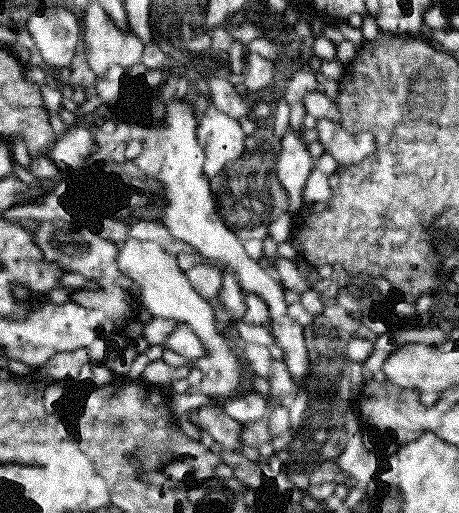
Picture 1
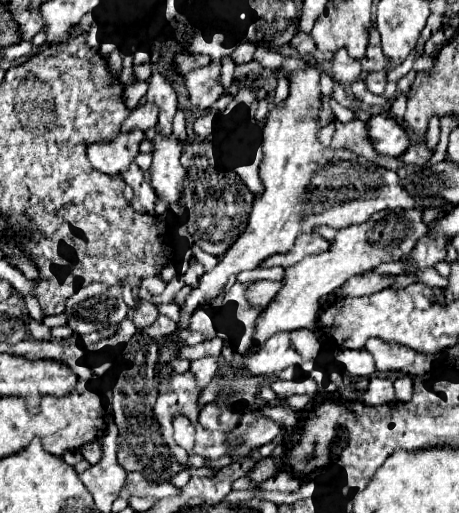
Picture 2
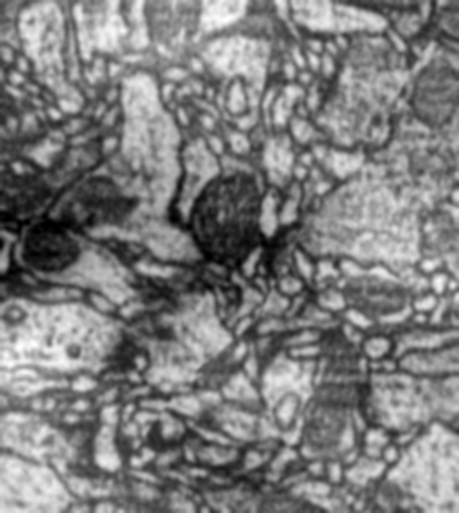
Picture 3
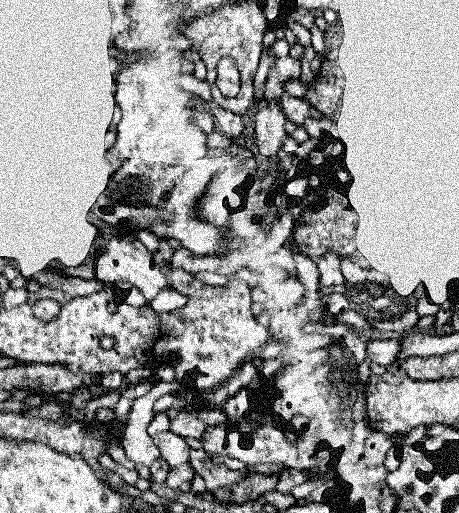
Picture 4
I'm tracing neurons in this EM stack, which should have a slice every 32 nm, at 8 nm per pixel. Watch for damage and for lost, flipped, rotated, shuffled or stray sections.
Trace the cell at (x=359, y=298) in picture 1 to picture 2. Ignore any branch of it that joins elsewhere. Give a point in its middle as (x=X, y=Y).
(x=88, y=310)

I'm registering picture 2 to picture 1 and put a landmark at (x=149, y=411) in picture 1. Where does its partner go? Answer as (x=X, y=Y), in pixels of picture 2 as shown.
(x=312, y=424)

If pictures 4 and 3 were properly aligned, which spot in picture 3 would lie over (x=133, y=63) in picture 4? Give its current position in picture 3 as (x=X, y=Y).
(x=134, y=68)

